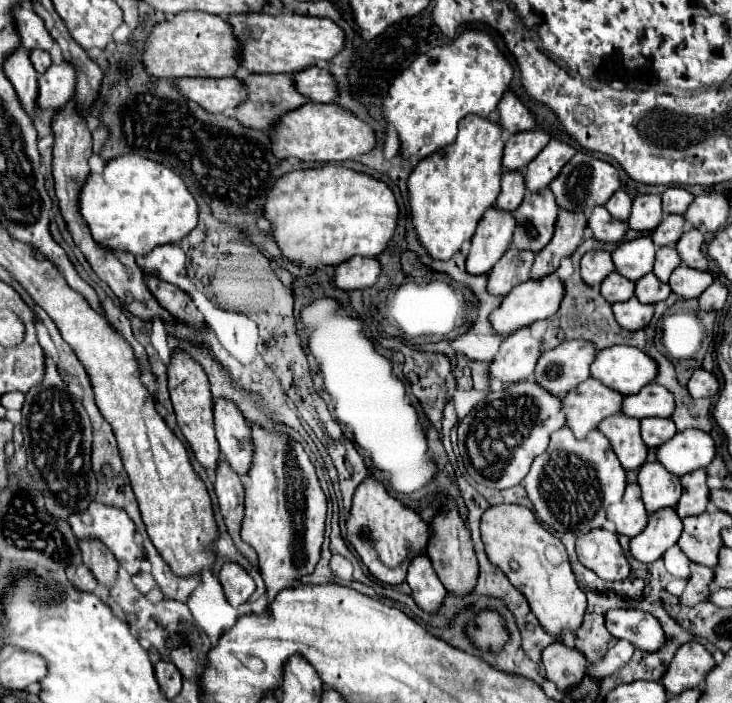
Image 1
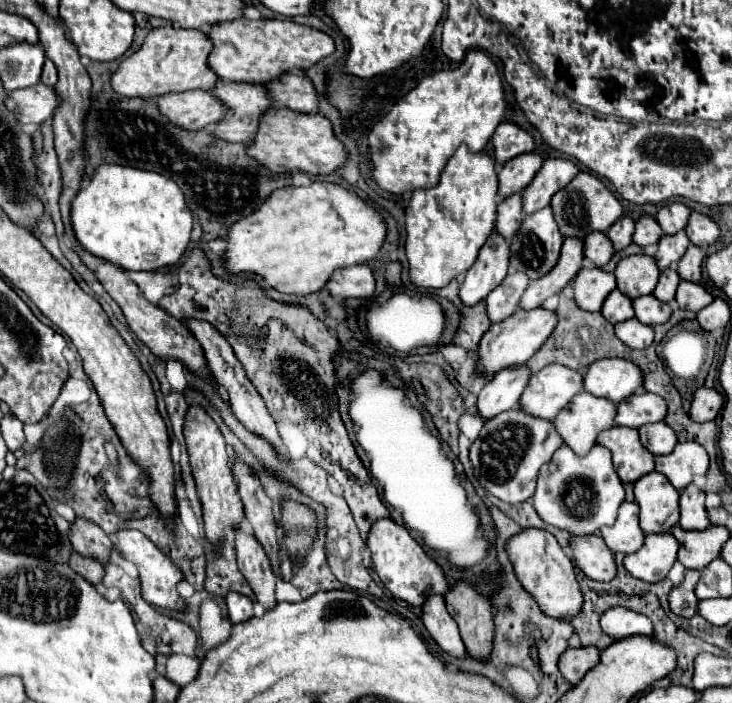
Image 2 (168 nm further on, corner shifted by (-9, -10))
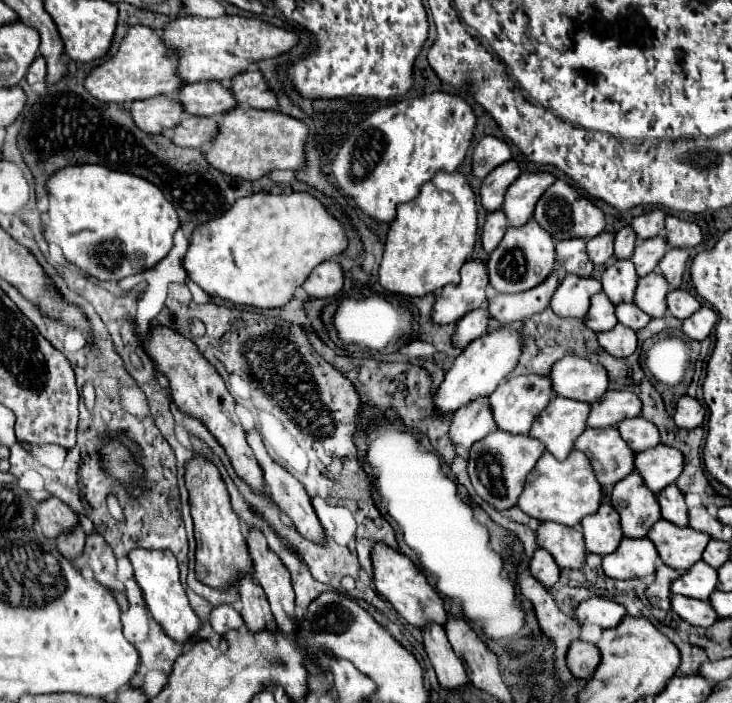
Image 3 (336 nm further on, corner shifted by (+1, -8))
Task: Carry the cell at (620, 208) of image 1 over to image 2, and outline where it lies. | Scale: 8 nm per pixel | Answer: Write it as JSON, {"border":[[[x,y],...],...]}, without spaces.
{"border":[[[621,217],[613,223],[613,227],[607,231],[607,237],[613,243],[615,251],[623,251],[631,243],[633,227],[635,227],[635,223],[629,217]]]}

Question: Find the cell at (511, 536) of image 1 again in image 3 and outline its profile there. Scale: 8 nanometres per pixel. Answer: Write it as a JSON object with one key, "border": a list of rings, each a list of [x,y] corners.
{"border":[[[537,547],[531,561],[529,561],[529,573],[543,583],[543,587],[547,591],[551,591],[551,587],[559,581],[559,567],[555,563],[555,559],[551,557],[551,553],[543,547]]]}

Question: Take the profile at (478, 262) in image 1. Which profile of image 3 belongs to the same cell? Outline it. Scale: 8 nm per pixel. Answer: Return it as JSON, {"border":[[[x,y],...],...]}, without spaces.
{"border":[[[469,259],[461,267],[461,281],[445,285],[433,305],[433,323],[447,325],[459,321],[471,309],[487,303],[485,289],[489,285],[487,263],[481,259]]]}

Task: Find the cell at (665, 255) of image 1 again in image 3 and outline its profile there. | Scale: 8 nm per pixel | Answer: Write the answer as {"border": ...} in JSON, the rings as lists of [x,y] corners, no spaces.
{"border":[[[653,271],[639,279],[635,291],[635,305],[639,305],[651,317],[663,317],[667,311],[667,301],[665,301],[667,291],[669,291],[669,283],[665,281],[665,277]]]}

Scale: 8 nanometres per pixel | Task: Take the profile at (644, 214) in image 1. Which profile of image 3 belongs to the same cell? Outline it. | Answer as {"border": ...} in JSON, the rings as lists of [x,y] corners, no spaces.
{"border":[[[625,225],[621,231],[617,231],[615,235],[615,257],[617,259],[627,259],[633,255],[635,251],[635,243],[637,243],[637,235],[633,231],[633,227]]]}

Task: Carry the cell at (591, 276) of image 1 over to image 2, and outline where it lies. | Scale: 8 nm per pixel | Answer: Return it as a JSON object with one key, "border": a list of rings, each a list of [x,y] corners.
{"border":[[[583,267],[573,283],[573,295],[575,303],[589,313],[601,311],[603,301],[607,295],[617,287],[613,273],[607,273],[603,269],[587,269]]]}

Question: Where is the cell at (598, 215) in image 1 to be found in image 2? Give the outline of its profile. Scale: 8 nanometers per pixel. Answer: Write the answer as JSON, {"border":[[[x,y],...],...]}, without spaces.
{"border":[[[595,231],[583,237],[583,253],[595,267],[603,267],[613,257],[613,245],[605,233]]]}

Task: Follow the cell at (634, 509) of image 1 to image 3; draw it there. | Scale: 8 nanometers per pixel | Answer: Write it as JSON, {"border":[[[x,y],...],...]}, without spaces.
{"border":[[[609,503],[601,505],[595,515],[585,517],[585,521],[581,521],[581,531],[585,535],[587,551],[601,557],[613,553],[623,539],[619,513]]]}

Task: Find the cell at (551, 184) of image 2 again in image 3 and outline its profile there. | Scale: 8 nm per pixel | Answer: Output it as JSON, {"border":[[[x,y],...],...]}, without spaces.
{"border":[[[523,171],[519,179],[507,189],[503,201],[503,213],[507,215],[509,225],[519,227],[525,225],[533,217],[535,203],[545,193],[549,185],[555,183],[555,175],[549,171]]]}

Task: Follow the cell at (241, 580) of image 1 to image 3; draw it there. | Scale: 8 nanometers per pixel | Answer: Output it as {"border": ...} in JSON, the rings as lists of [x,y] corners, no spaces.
{"border":[[[223,603],[213,607],[209,623],[217,635],[225,635],[229,629],[241,629],[245,625],[241,613],[235,609],[233,603]]]}

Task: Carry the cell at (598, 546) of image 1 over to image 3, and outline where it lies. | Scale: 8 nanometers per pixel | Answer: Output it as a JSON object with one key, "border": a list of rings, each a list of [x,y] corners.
{"border":[[[541,523],[537,529],[539,545],[545,547],[559,567],[583,569],[585,567],[585,539],[581,529],[563,527],[557,523]]]}

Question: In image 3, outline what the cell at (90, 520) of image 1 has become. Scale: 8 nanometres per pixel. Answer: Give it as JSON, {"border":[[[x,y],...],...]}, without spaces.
{"border":[[[139,547],[139,549],[129,551],[129,561],[133,565],[135,581],[139,583],[143,591],[149,613],[153,615],[153,619],[161,623],[161,627],[169,633],[169,637],[173,637],[175,641],[187,641],[191,635],[195,635],[201,623],[197,615],[193,613],[189,599],[185,595],[185,589],[179,581],[179,567],[177,567],[177,559],[173,557],[173,553]]]}

